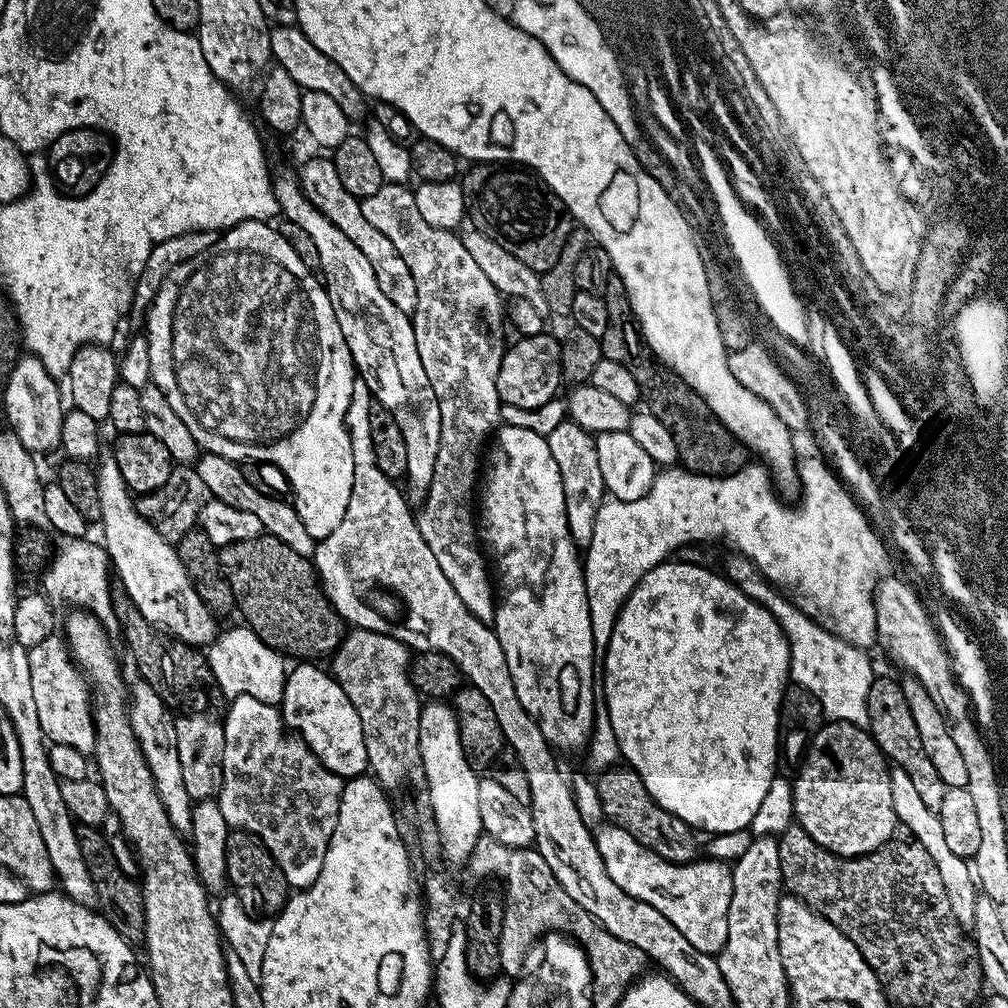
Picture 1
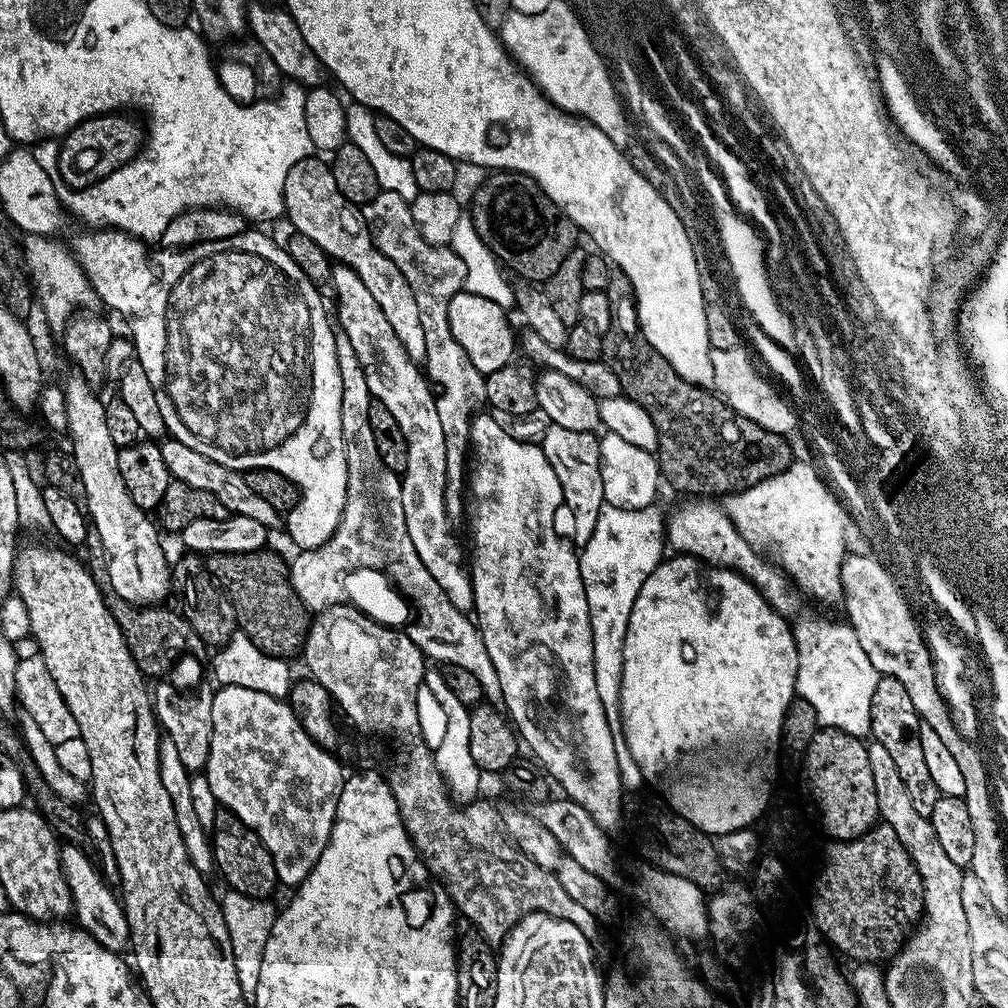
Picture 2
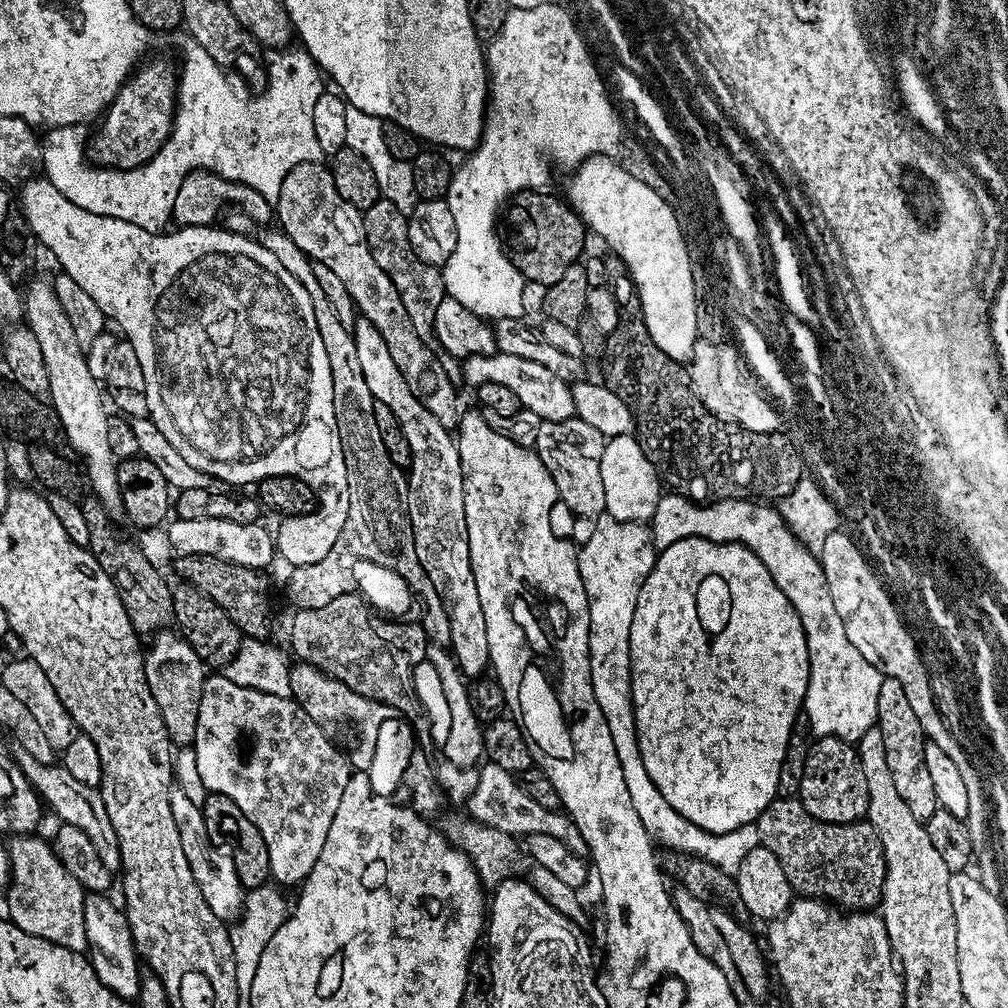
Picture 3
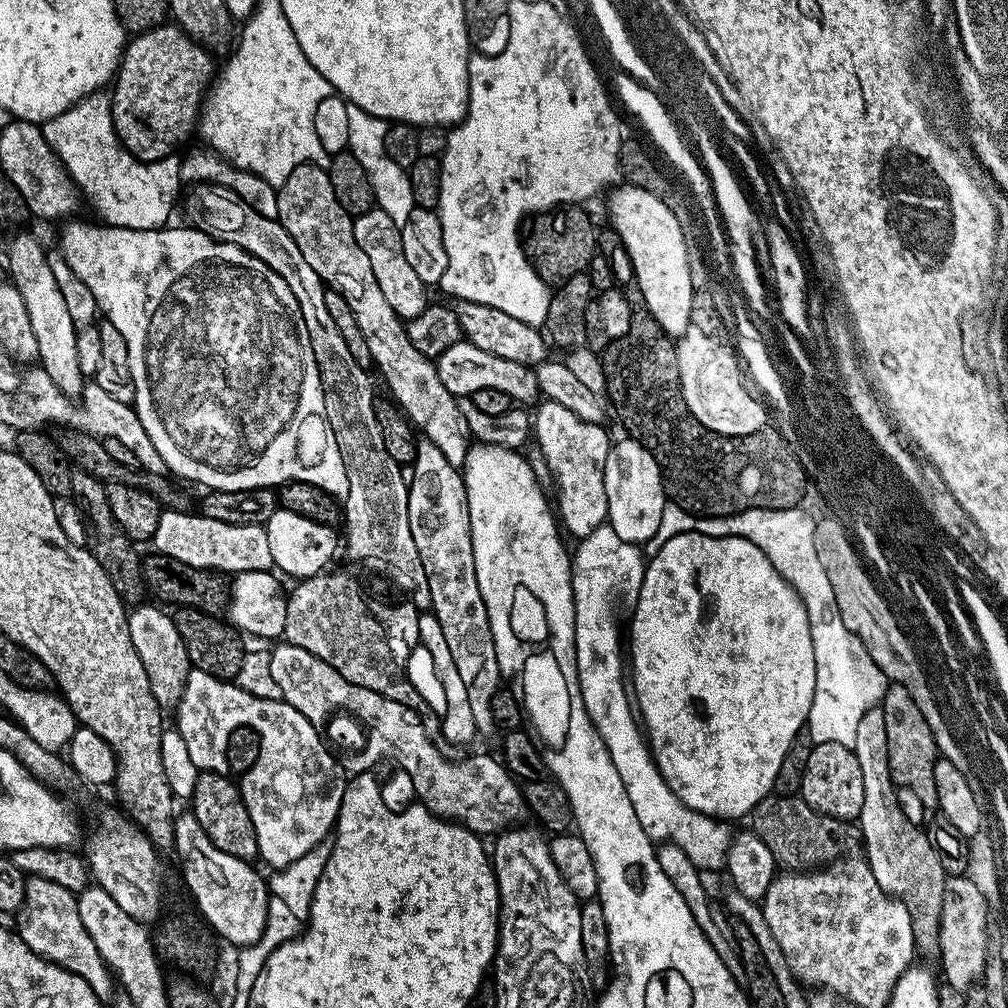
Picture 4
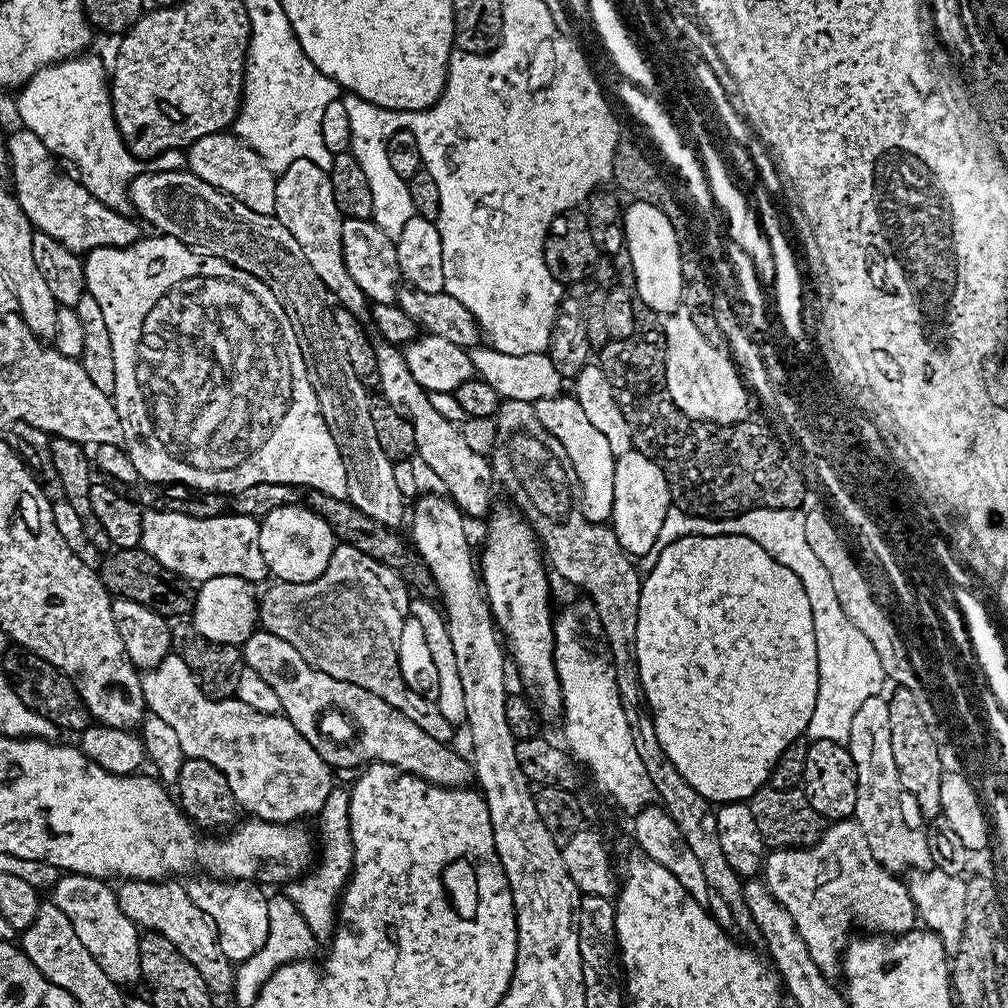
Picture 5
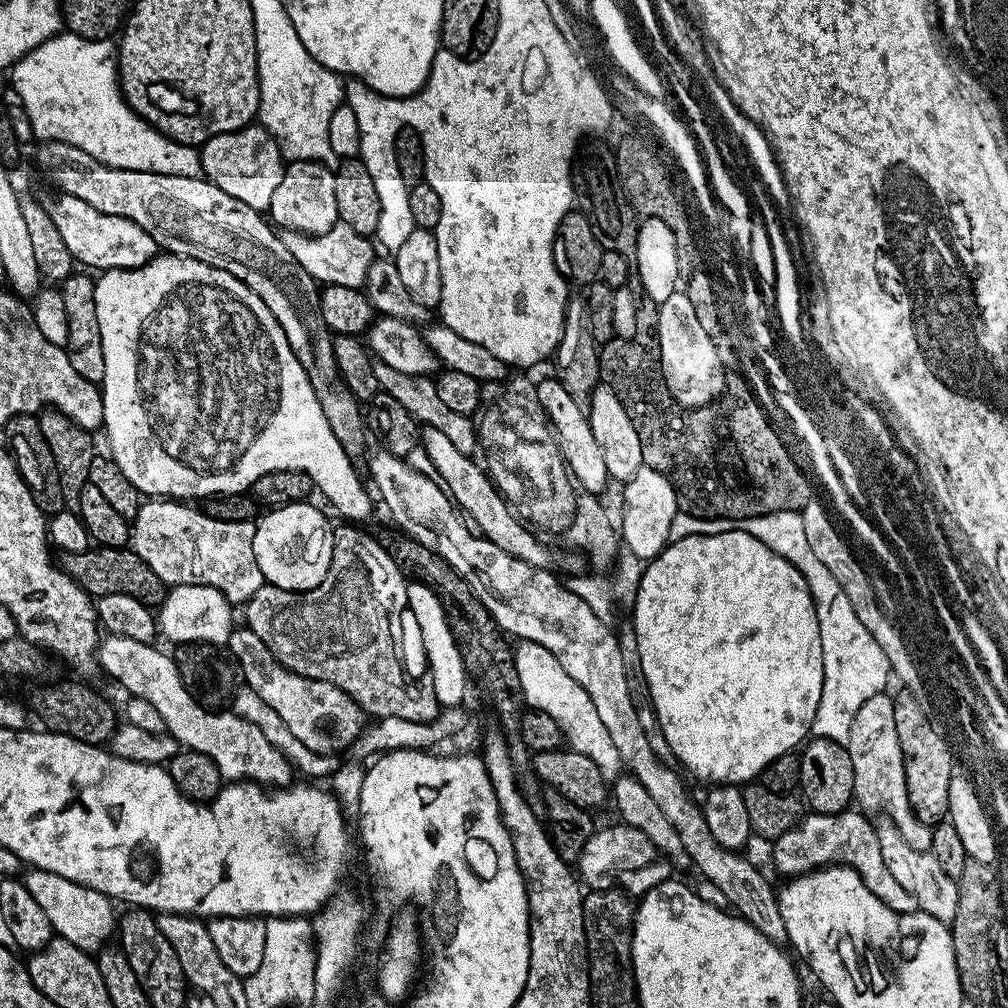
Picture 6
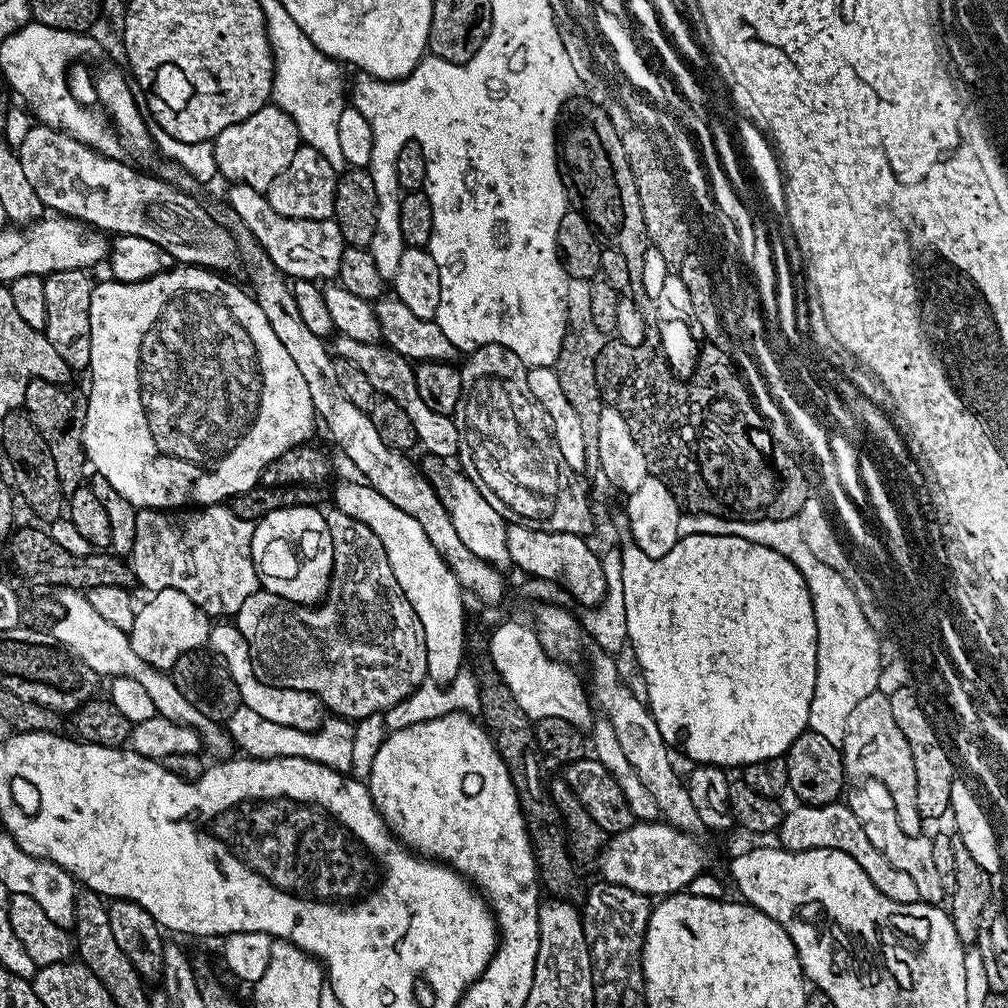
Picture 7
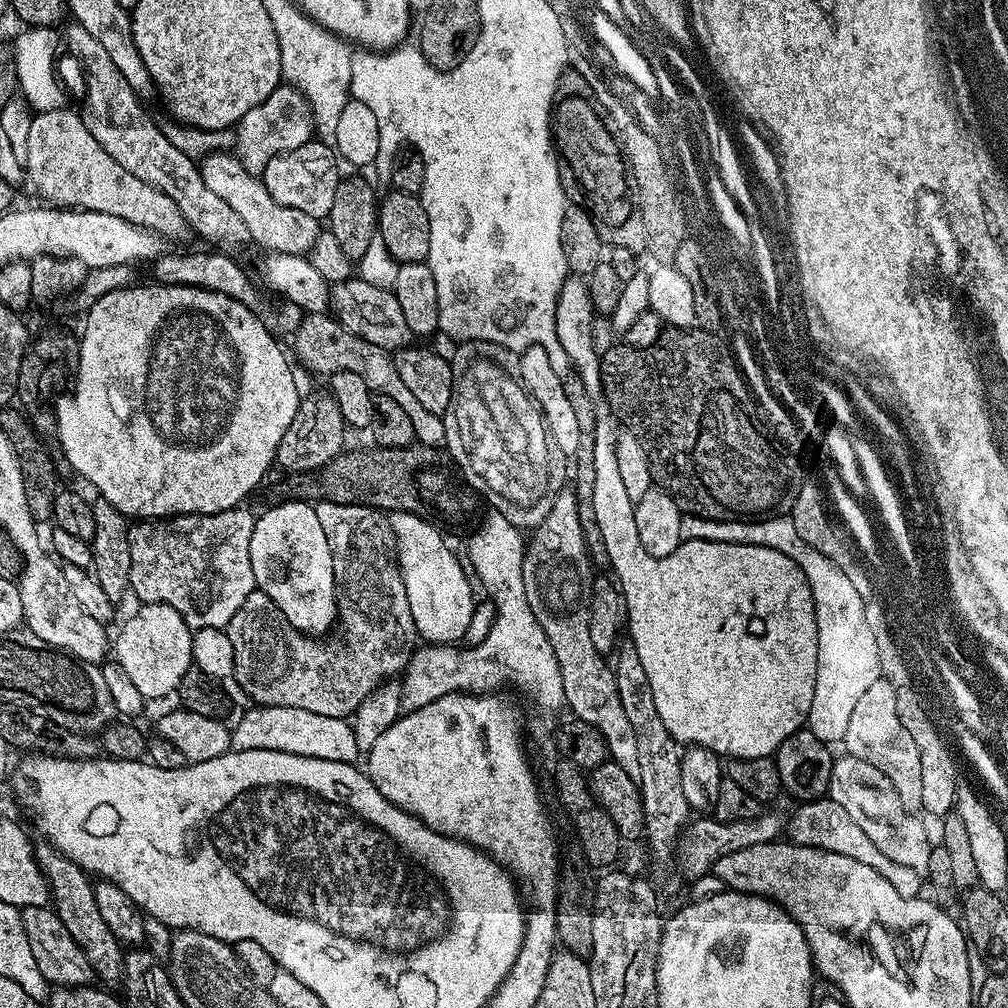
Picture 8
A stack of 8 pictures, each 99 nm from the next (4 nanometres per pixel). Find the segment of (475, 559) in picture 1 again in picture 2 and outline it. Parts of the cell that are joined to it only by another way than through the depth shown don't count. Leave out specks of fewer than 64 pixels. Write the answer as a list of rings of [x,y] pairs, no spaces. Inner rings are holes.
[[[381,190],[369,204],[363,205],[362,215],[369,228],[376,228],[380,248],[384,249],[396,264],[404,269],[406,282],[410,282],[410,290],[414,290],[414,302],[418,302],[418,319],[422,321],[422,334],[426,334],[426,358],[422,362],[426,369],[429,385],[434,389],[438,418],[442,421],[442,438],[446,438],[446,498],[444,505],[449,517],[464,516],[466,512],[466,468],[464,463],[470,460],[472,442],[472,418],[485,407],[484,382],[486,376],[474,368],[466,350],[462,348],[451,334],[450,322],[447,320],[447,308],[456,292],[464,288],[464,263],[451,247],[431,244],[422,238],[418,226],[414,222],[412,205],[398,194]]]

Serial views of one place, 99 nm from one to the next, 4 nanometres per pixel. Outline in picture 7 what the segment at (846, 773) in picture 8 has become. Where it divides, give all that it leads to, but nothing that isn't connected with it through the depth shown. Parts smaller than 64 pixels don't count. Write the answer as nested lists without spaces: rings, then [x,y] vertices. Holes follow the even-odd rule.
[[[866,780],[855,785],[856,789],[849,791],[846,796],[848,809],[862,822],[862,830],[866,830],[866,838],[874,842],[876,849],[888,859],[898,870],[906,870],[910,878],[918,886],[920,900],[926,904],[939,905],[940,899],[945,899],[946,893],[942,888],[941,875],[937,873],[933,863],[933,847],[927,835],[911,836],[898,826],[898,814],[894,810],[894,798],[890,798],[890,790],[877,780]],[[852,792],[852,793],[851,793]]]

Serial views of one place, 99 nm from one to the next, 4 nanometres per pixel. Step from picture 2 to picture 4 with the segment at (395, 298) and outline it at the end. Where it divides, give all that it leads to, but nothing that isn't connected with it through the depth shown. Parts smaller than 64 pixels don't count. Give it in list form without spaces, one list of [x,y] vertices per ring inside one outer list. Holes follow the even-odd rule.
[[[311,162],[298,166],[277,191],[276,201],[280,224],[294,238],[311,269],[329,289],[342,290],[350,310],[356,315],[375,371],[384,375],[395,403],[419,431],[420,428],[424,431],[423,439],[434,442],[434,446],[442,450],[446,462],[463,465],[470,447],[466,419],[459,413],[456,397],[442,386],[435,363],[414,348],[407,336],[405,321],[392,309],[390,302],[386,302],[386,294],[382,294],[382,286],[378,286],[378,278],[374,278],[374,270],[370,270],[370,258],[366,258],[354,238],[354,217],[334,195],[328,168]]]

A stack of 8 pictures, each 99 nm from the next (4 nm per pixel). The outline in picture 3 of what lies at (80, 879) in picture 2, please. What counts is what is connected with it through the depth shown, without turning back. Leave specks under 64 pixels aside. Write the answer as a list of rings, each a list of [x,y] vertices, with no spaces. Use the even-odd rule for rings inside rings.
[[[88,894],[84,898],[84,921],[86,922],[87,951],[90,953],[92,968],[98,978],[116,996],[132,1002],[140,994],[142,966],[132,935],[128,929],[128,917],[119,907],[116,908],[104,894]]]

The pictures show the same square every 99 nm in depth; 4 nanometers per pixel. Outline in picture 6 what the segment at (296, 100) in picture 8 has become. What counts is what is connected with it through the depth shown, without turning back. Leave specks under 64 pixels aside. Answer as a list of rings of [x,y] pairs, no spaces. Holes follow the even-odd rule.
[[[249,126],[233,132],[223,132],[210,138],[199,149],[203,179],[210,181],[218,190],[238,198],[256,212],[267,213],[270,201],[274,198],[274,190],[278,190],[278,182],[282,182],[282,174],[286,161],[281,153],[280,145],[264,128]]]

